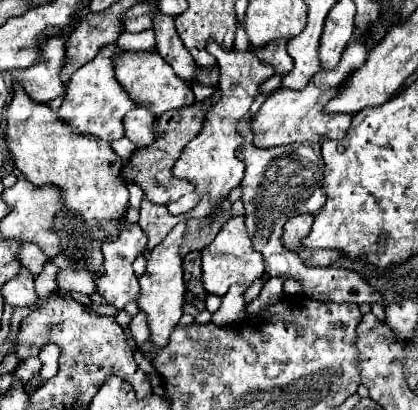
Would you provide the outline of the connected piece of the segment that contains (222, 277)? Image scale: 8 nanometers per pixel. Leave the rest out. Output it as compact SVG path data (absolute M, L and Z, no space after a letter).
M244 216L230 218L222 226L214 242L202 250L202 284L208 294L224 296L232 284L250 286L254 280L262 278L262 274L264 274L264 260L262 254L252 248L252 242L244 226Z

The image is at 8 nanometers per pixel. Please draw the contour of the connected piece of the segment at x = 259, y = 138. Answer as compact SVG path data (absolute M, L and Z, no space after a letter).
M352 40L346 46L340 64L334 70L320 70L318 74L314 74L304 90L278 88L270 96L266 96L266 102L252 116L252 122L250 122L250 128L254 134L254 140L252 140L254 146L276 148L276 146L288 146L294 142L308 142L308 140L320 142L322 138L332 138L332 140L344 138L352 116L348 116L348 114L324 114L320 110L330 98L334 98L338 94L340 86L346 82L346 78L352 74L352 70L360 68L366 62L368 50L370 50L368 44L364 44L360 40Z

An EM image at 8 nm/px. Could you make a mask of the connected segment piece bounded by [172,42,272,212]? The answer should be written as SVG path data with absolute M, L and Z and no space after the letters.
M210 42L210 46L206 50L218 62L220 98L206 112L206 120L204 120L200 134L184 146L182 156L178 158L178 162L172 168L172 176L192 182L196 194L210 198L210 206L214 212L214 210L218 210L218 204L228 196L228 192L232 188L240 186L240 182L244 178L244 162L240 162L236 158L236 148L242 144L242 136L238 134L236 124L250 110L254 96L258 96L260 84L272 76L272 66L260 62L254 52L236 52L236 50L228 52L228 50L220 48L216 42Z

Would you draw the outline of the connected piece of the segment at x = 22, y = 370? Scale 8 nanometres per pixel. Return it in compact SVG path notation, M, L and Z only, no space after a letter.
M28 358L28 360L24 360L24 362L16 368L14 376L18 376L22 382L30 382L32 376L40 372L40 368L42 368L42 362L40 362L38 358Z

